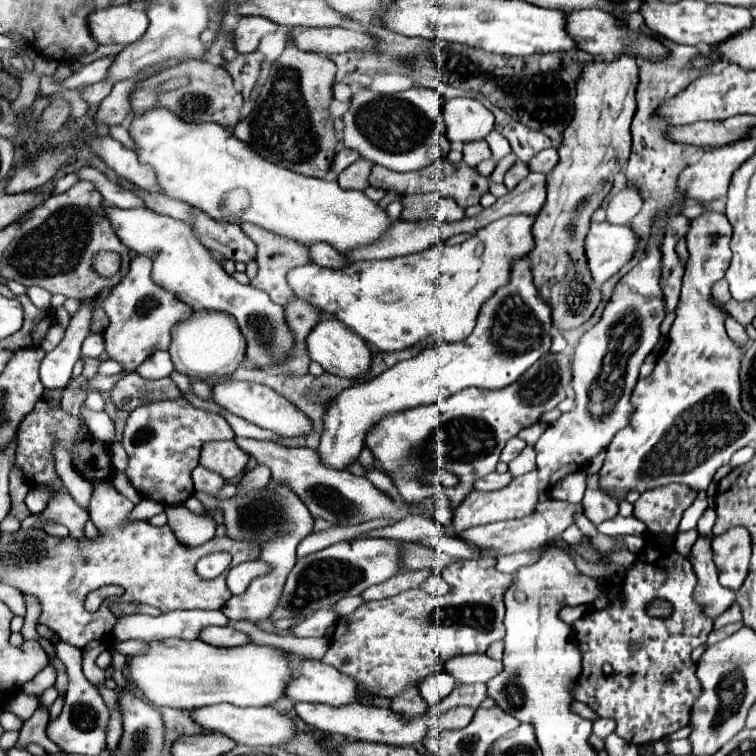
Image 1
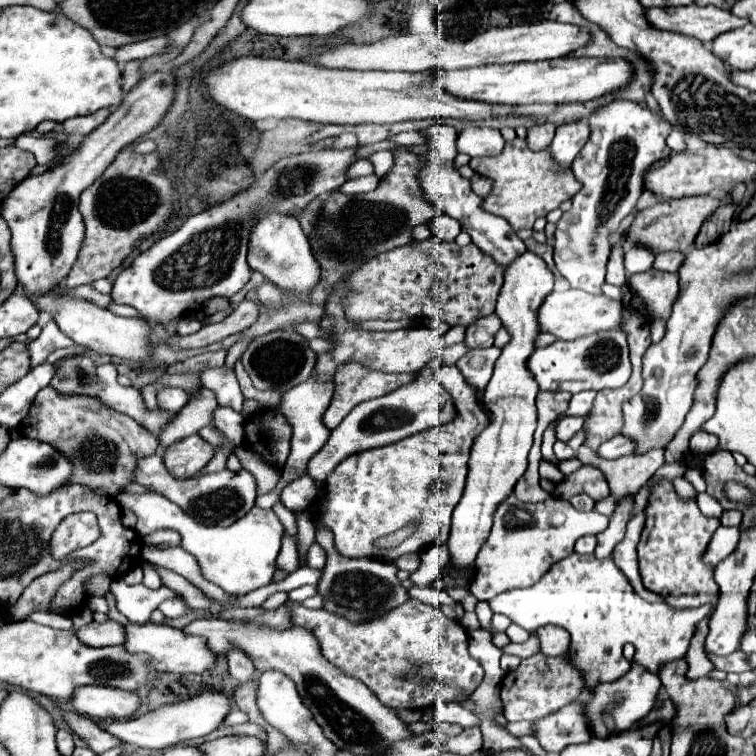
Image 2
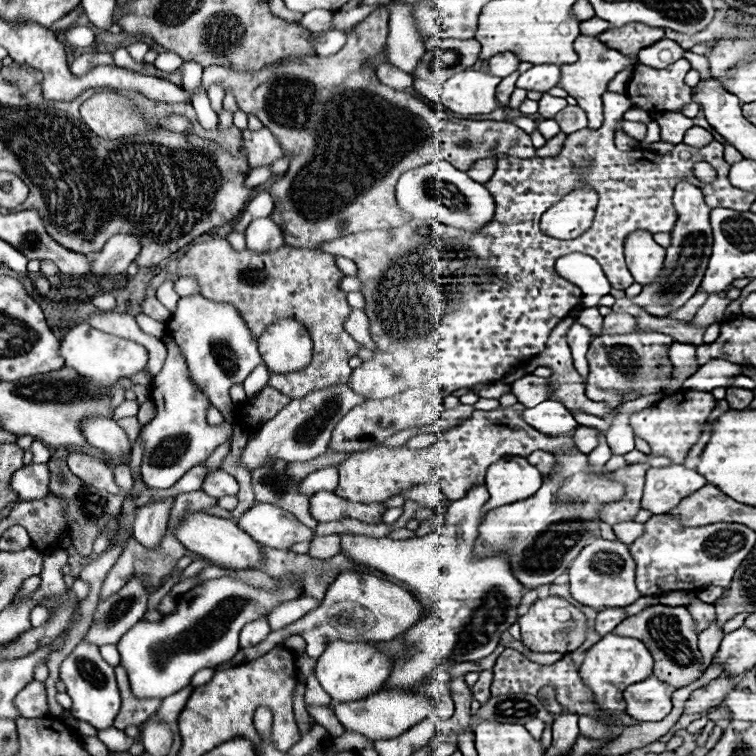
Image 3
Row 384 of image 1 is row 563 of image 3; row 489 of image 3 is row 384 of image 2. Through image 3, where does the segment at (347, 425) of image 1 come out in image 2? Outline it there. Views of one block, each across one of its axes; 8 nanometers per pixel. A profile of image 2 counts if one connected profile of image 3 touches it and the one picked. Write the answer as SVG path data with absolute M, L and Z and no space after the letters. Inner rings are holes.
M494 346L486 350L470 350L466 356L462 356L456 362L456 366L464 374L468 384L484 390L498 356L500 356L500 348L494 348Z

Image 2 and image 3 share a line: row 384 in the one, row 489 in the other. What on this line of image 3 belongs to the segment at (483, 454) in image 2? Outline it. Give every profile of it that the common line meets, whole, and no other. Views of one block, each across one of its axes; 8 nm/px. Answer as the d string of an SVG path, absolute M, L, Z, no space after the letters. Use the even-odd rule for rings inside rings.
M502 458L496 464L490 464L486 472L486 488L490 492L490 500L484 504L484 512L532 496L540 484L542 478L538 470L528 464L526 458Z

